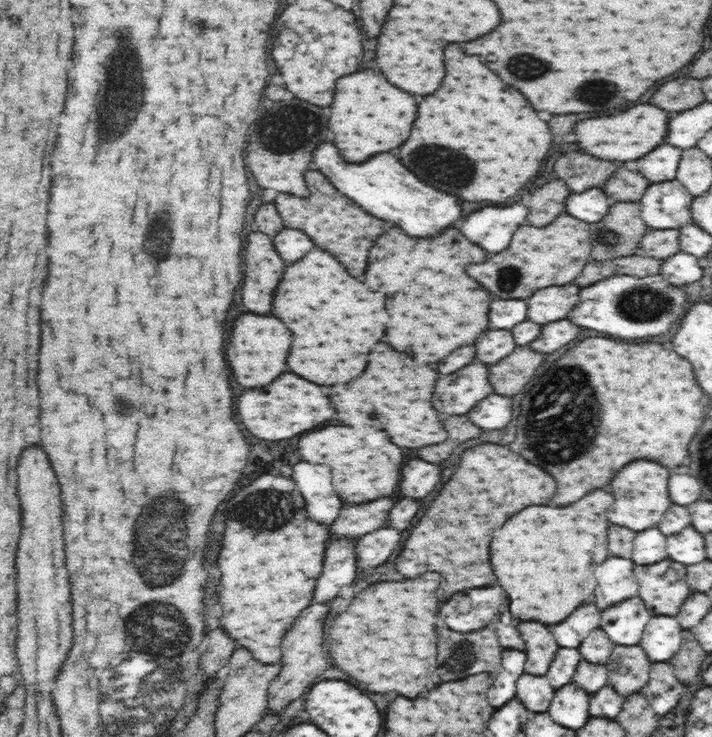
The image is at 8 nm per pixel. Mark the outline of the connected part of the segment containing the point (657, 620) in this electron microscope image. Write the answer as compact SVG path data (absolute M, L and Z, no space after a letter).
M656 616L648 621L639 642L653 663L667 662L683 644L682 635L675 616Z

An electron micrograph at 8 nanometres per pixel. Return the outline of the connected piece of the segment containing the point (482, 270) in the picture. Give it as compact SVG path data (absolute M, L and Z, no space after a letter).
M557 216L548 226L518 226L506 250L482 264L466 266L466 272L498 298L530 298L536 290L572 282L590 259L590 225L572 216Z

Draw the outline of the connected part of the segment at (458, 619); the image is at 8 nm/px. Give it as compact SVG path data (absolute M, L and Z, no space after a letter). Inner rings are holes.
M500 586L464 590L462 594L454 594L446 604L442 604L440 618L456 632L474 632L490 624L490 620L498 614L504 598L506 592ZM460 596L466 596L470 600L468 612L458 610Z

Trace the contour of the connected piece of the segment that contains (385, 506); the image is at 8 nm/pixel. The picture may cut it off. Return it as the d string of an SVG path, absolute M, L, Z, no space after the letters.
M380 498L376 502L366 502L358 506L344 508L334 524L330 526L332 538L360 538L385 526L387 514L396 502L392 498Z

